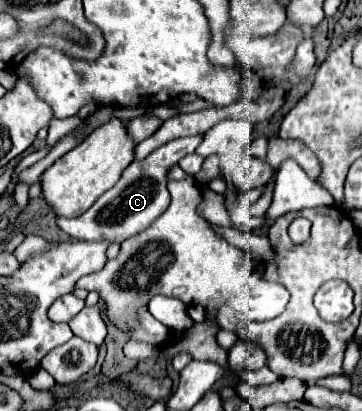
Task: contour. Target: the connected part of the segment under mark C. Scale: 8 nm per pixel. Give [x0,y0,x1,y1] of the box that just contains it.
[56,135,202,243]

